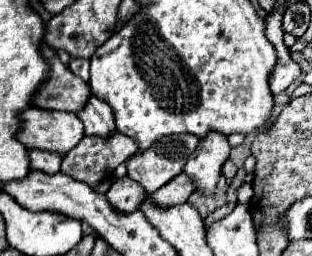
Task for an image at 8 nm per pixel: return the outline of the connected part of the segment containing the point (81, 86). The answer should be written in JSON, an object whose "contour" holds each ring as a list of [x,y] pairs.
{"contour":[[[43,43],[43,53],[51,63],[51,71],[49,71],[49,79],[37,91],[31,103],[41,109],[79,113],[91,97],[89,85],[83,79],[79,79],[77,75],[73,75],[69,67],[65,67],[59,61],[57,53],[51,51],[45,43]]]}

